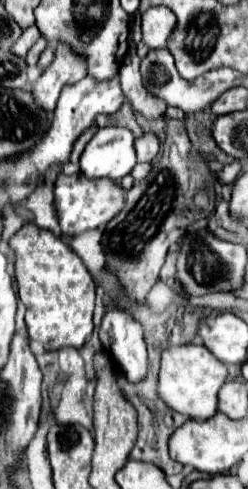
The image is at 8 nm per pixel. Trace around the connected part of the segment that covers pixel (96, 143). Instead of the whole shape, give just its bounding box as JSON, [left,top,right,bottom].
[80,126,136,180]

